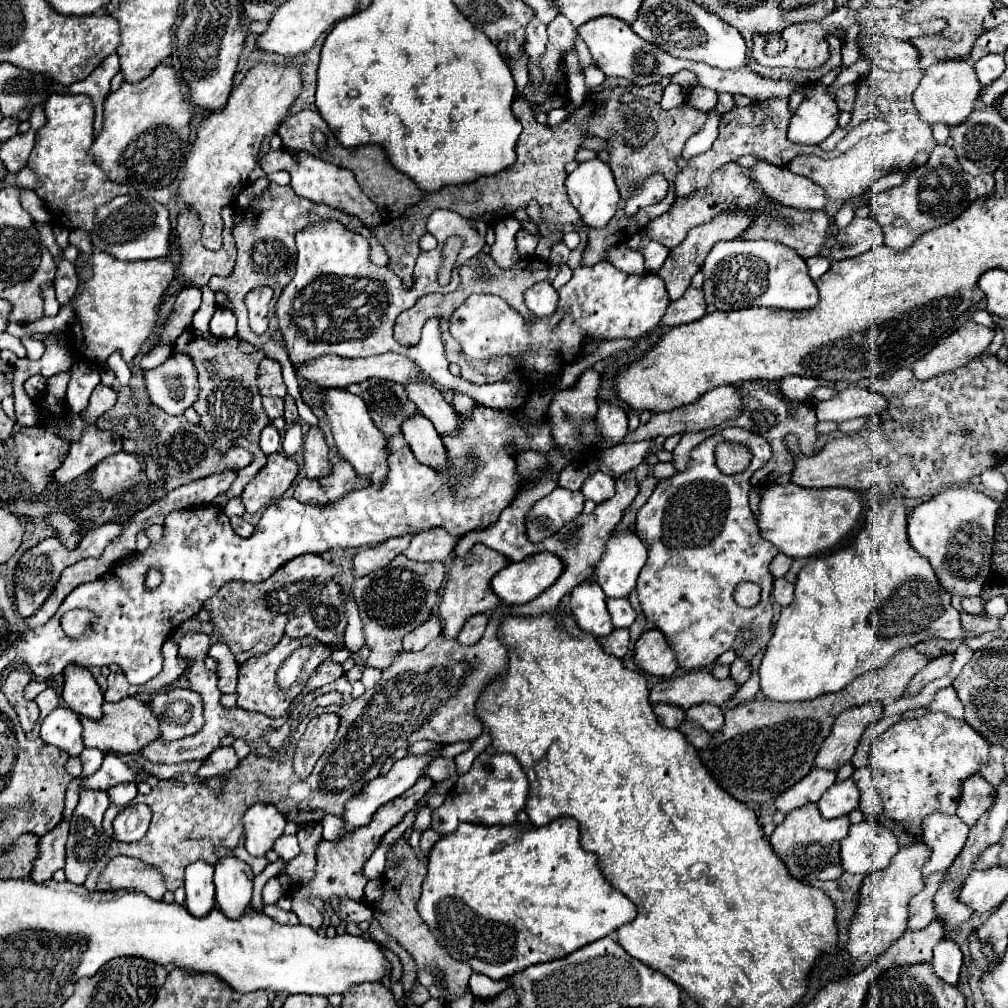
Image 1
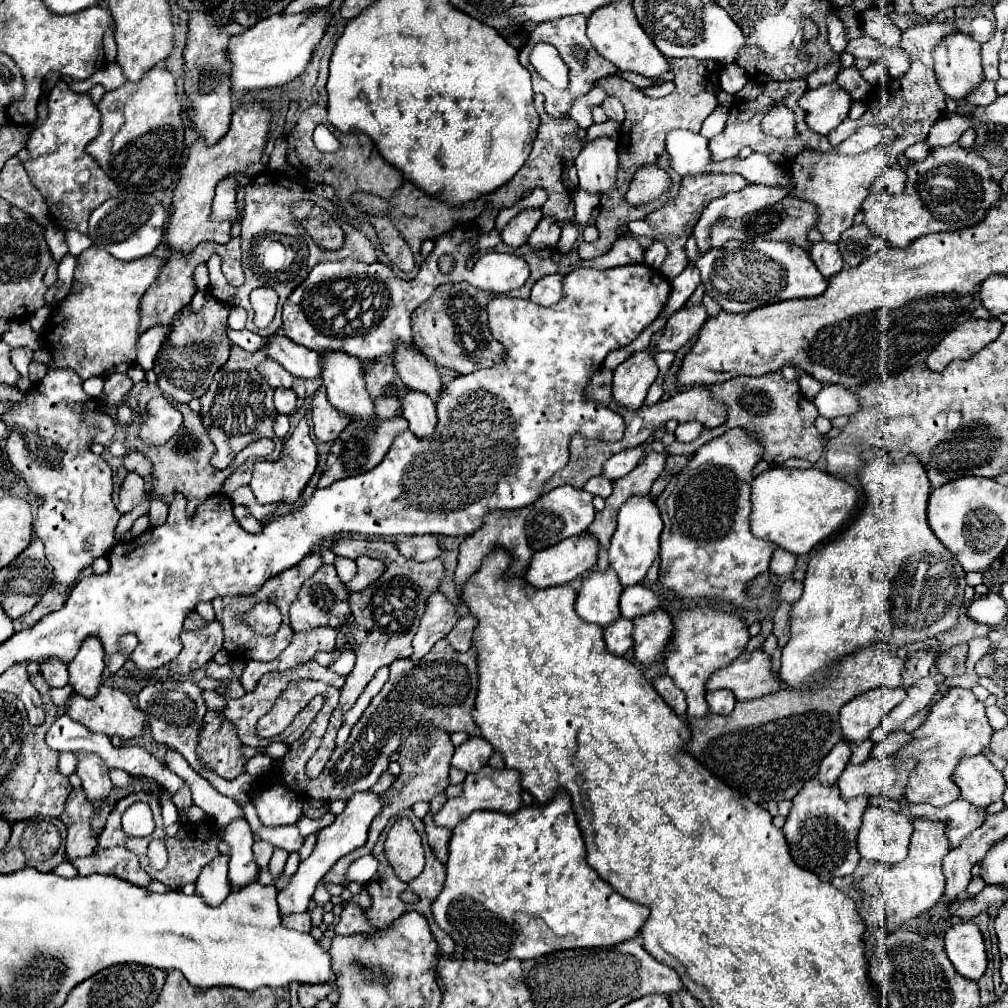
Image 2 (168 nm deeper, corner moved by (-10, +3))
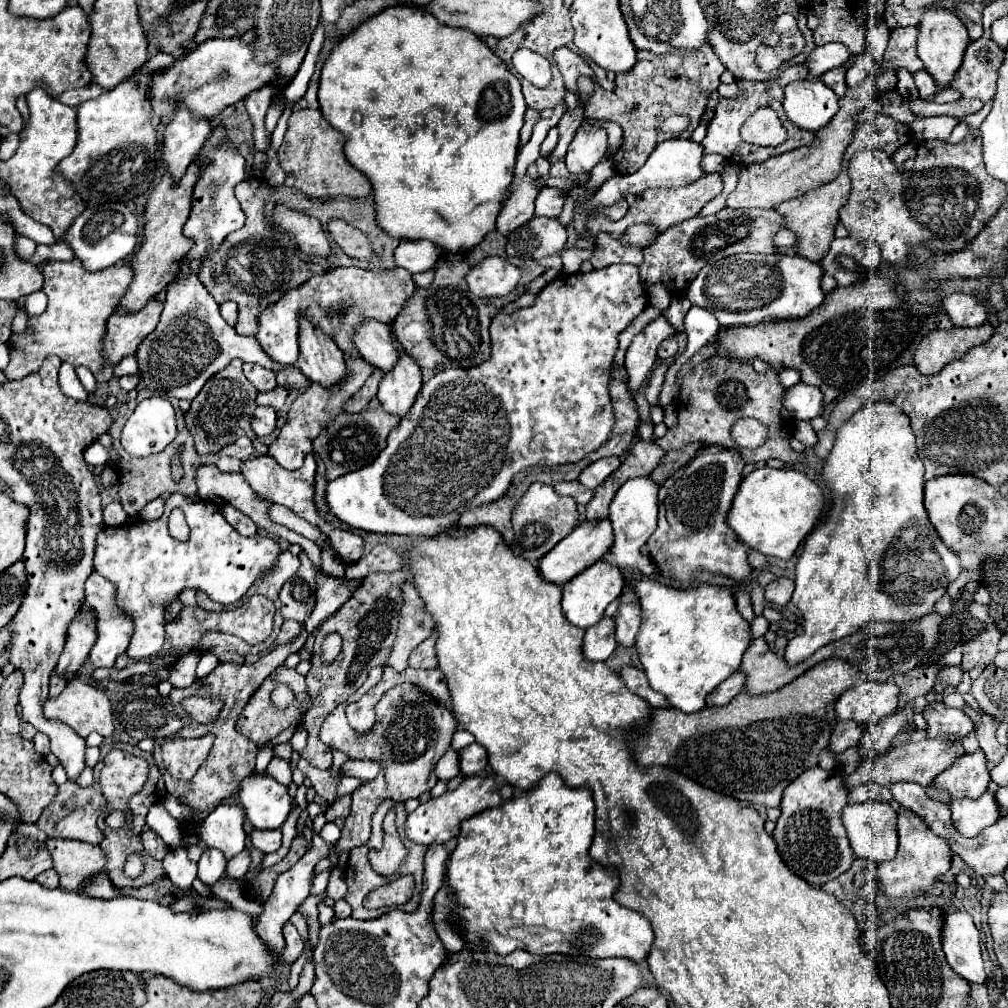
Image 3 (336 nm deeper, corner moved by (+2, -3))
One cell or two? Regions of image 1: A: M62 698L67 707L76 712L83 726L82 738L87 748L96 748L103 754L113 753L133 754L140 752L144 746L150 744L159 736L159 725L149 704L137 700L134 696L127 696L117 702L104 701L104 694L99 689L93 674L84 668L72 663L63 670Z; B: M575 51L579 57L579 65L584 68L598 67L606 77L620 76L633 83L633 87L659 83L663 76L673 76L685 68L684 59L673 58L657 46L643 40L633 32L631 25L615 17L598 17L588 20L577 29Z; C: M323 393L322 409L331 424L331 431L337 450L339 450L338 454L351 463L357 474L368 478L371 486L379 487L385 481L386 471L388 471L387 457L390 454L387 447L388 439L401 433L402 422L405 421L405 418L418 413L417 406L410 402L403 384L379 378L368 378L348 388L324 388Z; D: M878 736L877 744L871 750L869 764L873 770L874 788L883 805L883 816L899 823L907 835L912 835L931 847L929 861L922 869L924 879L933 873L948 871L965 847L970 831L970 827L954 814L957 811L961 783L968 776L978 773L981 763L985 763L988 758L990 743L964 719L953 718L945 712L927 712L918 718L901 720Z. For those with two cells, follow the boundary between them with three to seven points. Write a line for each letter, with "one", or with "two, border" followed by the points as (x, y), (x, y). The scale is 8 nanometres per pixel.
A: two, border (103, 700), (101, 705), (102, 715), (100, 717), (97, 719), (80, 717)
B: two, border (578, 35), (588, 50), (596, 65)
C: two, border (345, 388), (358, 395), (364, 401), (372, 421), (388, 438)
D: two, border (953, 814), (939, 811), (929, 813), (920, 824), (921, 834), (919, 838)

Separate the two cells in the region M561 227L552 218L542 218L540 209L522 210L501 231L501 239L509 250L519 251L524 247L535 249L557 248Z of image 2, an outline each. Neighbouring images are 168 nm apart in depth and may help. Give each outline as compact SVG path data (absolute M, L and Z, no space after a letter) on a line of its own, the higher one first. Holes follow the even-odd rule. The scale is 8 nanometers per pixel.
M539 208L520 211L501 231L503 243L508 245L509 250L513 252L527 247L529 236L533 233L541 218L542 213Z
M541 218L539 224L529 236L527 247L539 250L543 248L557 248L561 231L558 222L552 218Z

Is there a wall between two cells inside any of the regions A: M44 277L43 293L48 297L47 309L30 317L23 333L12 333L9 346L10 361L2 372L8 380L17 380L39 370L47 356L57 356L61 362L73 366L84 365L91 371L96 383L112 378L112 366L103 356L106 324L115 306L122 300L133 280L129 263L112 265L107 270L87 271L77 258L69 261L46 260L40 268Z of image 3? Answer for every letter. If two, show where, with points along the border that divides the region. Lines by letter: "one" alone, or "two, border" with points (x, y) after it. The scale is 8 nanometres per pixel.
A: one

